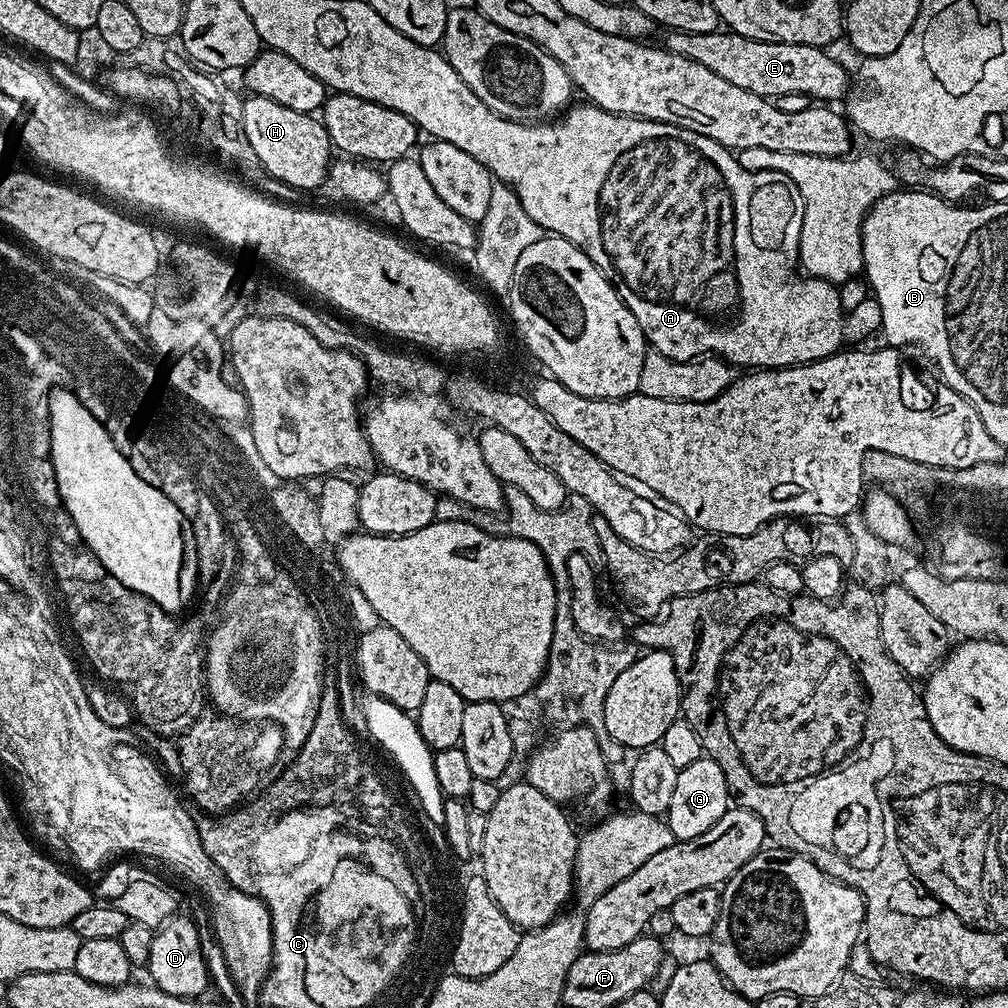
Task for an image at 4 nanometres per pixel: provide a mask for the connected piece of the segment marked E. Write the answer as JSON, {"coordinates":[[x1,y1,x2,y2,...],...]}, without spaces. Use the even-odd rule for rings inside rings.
{"coordinates":[[672,30,667,35,662,44,668,51,690,58,706,66,706,70,714,70,718,78,726,78,726,82,742,86,742,90,750,90,750,94,769,98,782,94,806,94,816,102,836,102,832,100,840,99,843,101,849,95,847,70,834,57,827,56,824,48,816,48,812,44,766,42,746,38,731,30,714,32]]}

